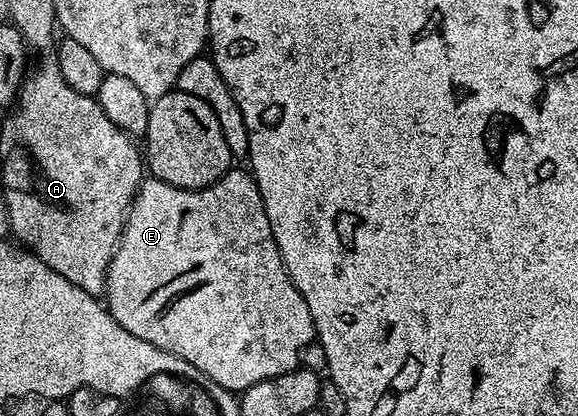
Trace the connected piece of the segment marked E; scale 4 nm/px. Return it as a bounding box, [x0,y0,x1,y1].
[104,169,315,393]

